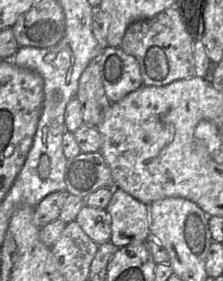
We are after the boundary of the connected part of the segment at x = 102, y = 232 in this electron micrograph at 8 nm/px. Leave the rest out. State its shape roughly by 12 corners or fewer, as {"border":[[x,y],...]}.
{"border":[[84,205],[75,220],[96,244],[110,241],[106,209]]}

